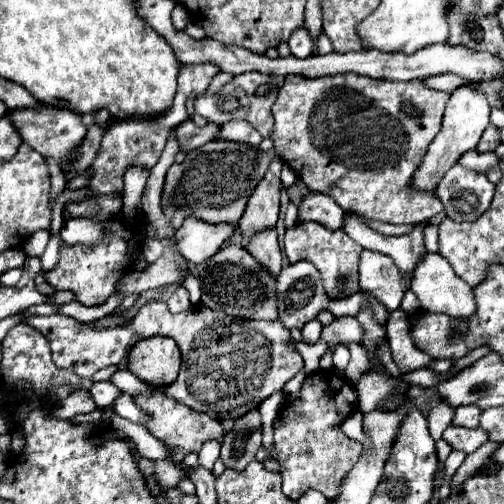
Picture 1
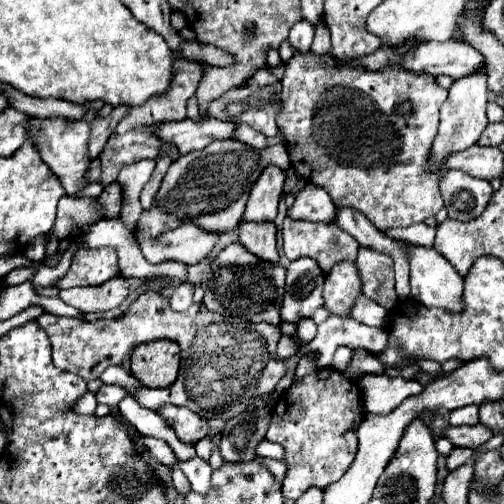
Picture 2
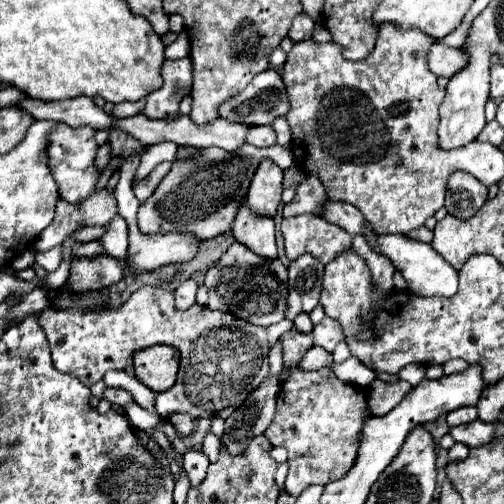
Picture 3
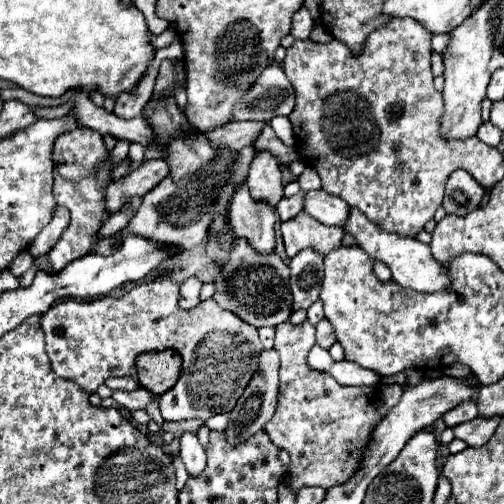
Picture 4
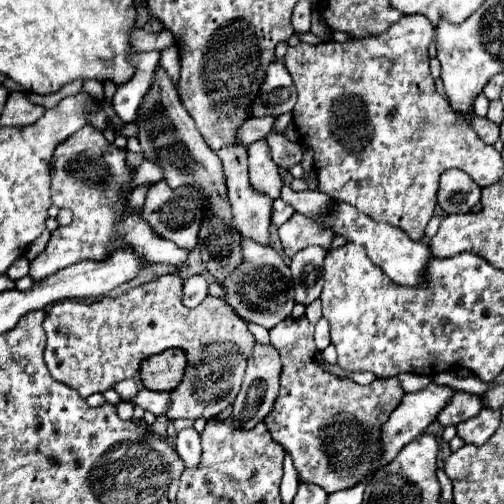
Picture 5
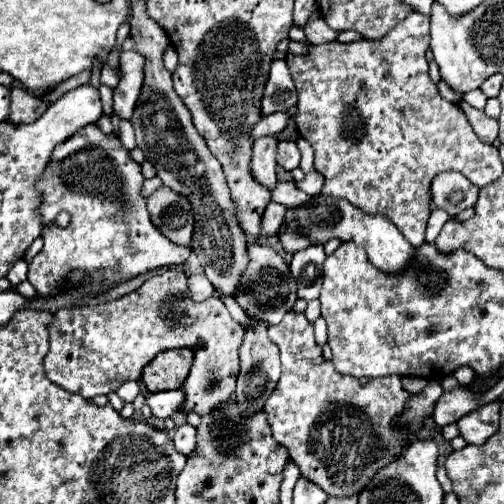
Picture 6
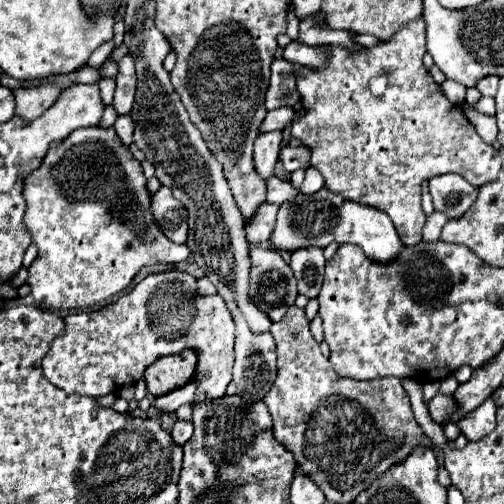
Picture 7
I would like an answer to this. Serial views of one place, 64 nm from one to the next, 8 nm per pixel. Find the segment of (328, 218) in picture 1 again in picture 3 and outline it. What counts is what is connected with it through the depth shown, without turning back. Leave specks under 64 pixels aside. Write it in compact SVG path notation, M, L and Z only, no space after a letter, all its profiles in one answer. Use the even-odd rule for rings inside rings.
M306 174L306 178L298 184L294 200L284 204L282 218L292 218L298 214L316 214L318 206L324 202L324 198L326 198L326 192L324 192L324 186L318 180L318 176Z

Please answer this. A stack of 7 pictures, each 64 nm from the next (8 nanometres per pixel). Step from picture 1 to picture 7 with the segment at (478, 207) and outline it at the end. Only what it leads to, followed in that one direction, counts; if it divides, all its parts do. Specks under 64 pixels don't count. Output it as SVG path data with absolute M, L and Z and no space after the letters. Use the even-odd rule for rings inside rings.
M440 174L428 182L434 210L448 218L460 218L476 200L478 190L460 174Z

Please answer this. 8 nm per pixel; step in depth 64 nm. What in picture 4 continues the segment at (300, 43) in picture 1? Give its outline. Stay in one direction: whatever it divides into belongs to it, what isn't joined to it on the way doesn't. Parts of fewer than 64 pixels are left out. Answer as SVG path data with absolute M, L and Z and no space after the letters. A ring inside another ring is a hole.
M302 6L296 14L294 14L294 18L292 18L292 36L294 38L298 38L298 40L306 40L308 36L310 36L310 32L312 32L312 16L310 16L310 10L306 8L306 6Z

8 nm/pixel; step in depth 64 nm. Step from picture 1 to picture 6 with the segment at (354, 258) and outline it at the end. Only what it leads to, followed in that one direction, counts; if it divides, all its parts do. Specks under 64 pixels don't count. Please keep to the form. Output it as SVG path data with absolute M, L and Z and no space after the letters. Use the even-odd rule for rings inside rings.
M290 224L288 228L280 228L278 236L280 236L280 242L288 254L294 254L294 252L310 246L310 240L296 232L296 224Z

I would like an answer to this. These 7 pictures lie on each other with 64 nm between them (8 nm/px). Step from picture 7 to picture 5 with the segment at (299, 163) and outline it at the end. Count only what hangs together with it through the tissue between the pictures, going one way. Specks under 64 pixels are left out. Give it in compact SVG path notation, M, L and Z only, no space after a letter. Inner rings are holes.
M276 132L268 134L268 136L266 136L266 142L268 142L270 150L272 150L272 158L274 158L274 162L276 162L280 168L290 170L294 164L300 162L300 158L302 158L300 144L290 142L288 138L284 138L284 136L276 134Z

